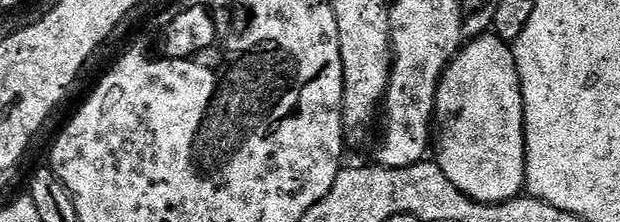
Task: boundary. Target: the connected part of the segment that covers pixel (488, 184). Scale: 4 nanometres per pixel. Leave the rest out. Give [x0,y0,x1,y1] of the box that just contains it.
[433,33,527,203]

